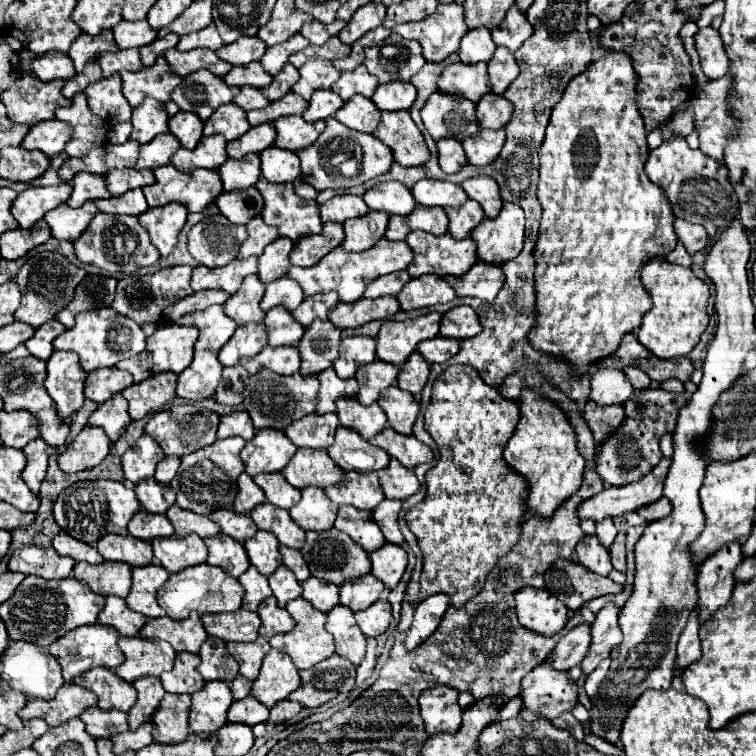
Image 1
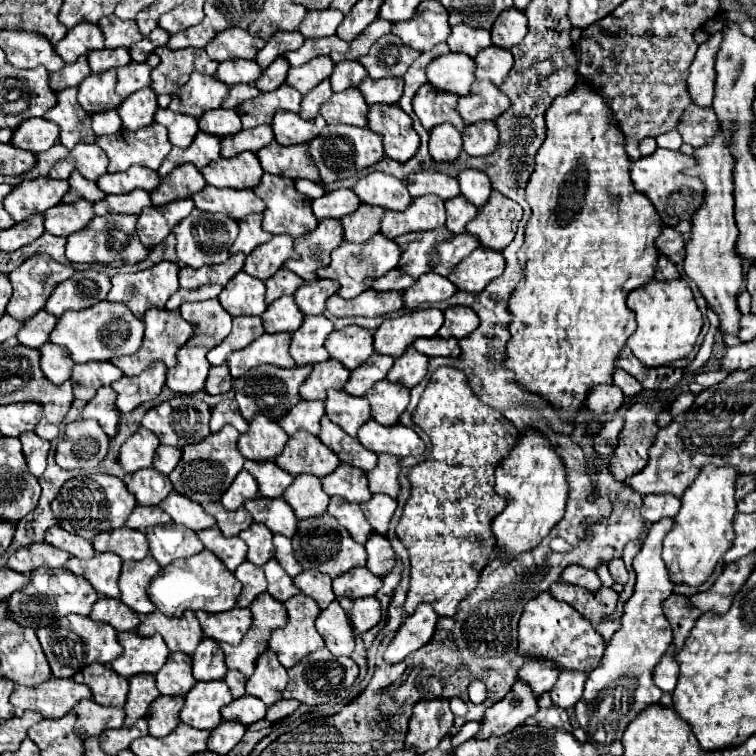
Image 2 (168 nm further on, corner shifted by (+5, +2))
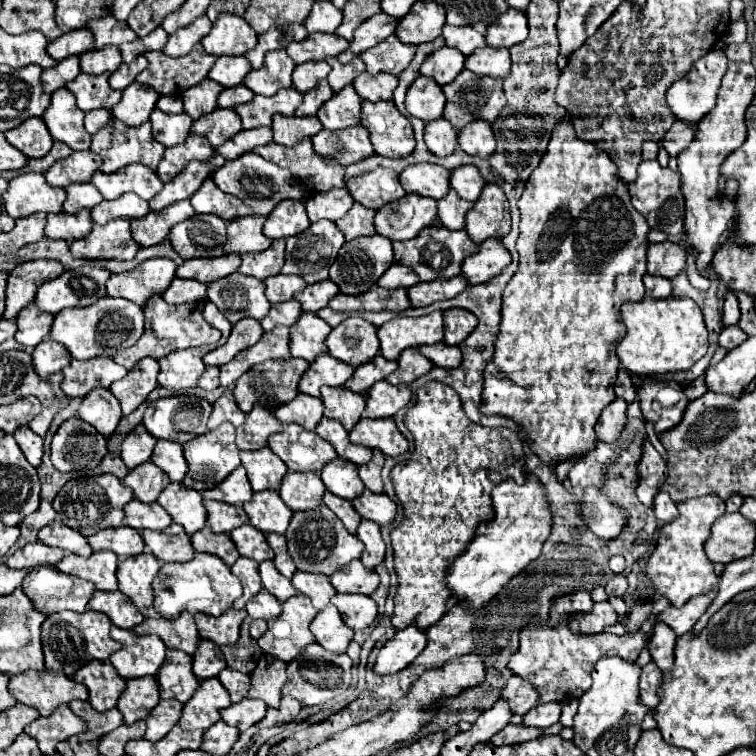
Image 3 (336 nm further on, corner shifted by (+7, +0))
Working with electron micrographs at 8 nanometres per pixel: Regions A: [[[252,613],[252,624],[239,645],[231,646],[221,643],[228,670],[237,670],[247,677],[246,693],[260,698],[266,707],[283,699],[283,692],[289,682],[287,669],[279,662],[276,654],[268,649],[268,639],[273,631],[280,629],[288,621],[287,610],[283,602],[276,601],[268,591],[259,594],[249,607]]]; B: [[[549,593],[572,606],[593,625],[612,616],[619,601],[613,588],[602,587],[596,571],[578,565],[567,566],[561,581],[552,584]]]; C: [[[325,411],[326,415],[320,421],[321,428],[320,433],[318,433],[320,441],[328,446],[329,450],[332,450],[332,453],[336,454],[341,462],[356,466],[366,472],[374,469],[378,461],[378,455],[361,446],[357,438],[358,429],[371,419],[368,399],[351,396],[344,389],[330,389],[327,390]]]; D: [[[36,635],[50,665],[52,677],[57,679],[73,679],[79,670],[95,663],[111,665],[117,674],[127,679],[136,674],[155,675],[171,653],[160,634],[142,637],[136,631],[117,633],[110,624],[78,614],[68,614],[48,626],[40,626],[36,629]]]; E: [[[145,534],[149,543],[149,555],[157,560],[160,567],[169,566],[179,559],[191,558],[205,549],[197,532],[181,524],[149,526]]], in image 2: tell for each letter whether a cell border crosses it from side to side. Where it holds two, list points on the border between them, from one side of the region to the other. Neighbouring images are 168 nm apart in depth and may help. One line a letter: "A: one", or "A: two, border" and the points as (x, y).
A: two, border (267, 649), (255, 660), (254, 669), (247, 677)
B: two, border (561, 581), (579, 585), (592, 591), (601, 587)
C: two, border (324, 415), (345, 433), (356, 437)
D: two, border (117, 633), (116, 639), (121, 645), (122, 650), (111, 664)
E: one

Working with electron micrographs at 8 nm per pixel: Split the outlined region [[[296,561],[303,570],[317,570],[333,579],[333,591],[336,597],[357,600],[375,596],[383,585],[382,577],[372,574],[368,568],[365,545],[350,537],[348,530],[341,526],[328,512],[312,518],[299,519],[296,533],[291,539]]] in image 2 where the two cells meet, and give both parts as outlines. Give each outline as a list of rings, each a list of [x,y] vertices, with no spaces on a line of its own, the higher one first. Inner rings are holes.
[[[327,511],[316,517],[299,519],[291,544],[296,561],[302,565],[303,570],[317,570],[317,573],[328,574],[332,579],[356,567],[366,567],[365,545],[352,539],[348,530]]]
[[[356,567],[333,579],[334,595],[350,600],[375,596],[382,585],[382,577],[372,574],[366,567]]]

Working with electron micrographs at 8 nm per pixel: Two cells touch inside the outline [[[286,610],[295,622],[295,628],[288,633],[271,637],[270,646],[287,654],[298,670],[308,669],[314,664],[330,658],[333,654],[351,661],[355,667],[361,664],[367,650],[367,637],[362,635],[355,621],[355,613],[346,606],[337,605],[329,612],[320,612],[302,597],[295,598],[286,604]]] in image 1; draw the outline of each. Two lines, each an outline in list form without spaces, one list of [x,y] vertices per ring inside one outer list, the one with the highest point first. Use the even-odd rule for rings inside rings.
[[[302,597],[295,598],[286,604],[286,610],[291,614],[295,622],[295,628],[288,633],[280,633],[271,637],[270,646],[287,654],[298,670],[308,669],[314,664],[330,658],[335,652],[333,635],[325,628],[327,615],[313,608],[310,602]]]
[[[337,605],[326,615],[325,628],[333,635],[335,652],[357,667],[365,658],[367,637],[362,635],[355,613],[346,606]]]

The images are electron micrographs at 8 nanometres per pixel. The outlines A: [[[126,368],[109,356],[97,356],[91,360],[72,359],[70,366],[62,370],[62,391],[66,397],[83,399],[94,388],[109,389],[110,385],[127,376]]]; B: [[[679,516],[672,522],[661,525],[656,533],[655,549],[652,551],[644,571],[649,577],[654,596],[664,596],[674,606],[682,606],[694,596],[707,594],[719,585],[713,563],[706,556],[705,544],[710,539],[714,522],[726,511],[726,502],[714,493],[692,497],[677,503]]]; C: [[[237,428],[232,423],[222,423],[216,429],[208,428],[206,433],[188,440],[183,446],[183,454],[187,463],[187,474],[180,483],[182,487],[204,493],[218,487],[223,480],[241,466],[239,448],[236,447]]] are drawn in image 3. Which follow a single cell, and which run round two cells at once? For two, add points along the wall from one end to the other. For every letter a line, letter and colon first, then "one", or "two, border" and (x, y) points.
A: one
B: one
C: one

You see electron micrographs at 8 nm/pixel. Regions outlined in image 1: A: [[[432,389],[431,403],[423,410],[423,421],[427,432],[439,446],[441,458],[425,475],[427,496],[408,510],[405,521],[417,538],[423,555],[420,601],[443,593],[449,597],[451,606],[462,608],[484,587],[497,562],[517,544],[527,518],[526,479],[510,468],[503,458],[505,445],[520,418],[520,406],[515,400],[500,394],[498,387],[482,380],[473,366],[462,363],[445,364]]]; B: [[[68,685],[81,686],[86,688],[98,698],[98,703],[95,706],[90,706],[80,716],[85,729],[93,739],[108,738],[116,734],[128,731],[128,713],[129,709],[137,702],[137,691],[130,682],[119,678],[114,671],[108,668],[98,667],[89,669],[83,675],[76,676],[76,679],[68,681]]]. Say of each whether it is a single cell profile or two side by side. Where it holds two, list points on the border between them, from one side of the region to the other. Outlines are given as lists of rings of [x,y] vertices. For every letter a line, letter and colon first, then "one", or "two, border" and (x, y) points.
A: one
B: two, border (96, 705), (102, 710), (114, 708), (127, 713)

